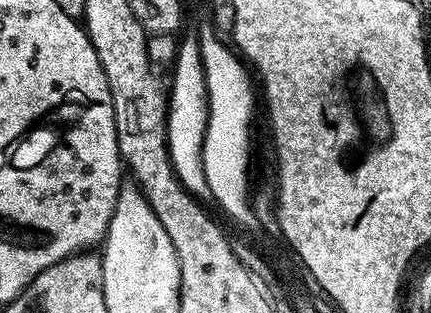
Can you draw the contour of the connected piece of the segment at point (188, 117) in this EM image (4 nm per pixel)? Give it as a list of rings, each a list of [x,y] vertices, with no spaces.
[[[196,31],[182,37],[178,45],[173,64],[175,74],[173,86],[169,88],[167,144],[170,148],[171,162],[179,181],[196,201],[203,204],[212,203],[212,189],[203,170],[203,144],[207,134],[207,78],[204,76],[203,58],[200,56],[199,37]]]

